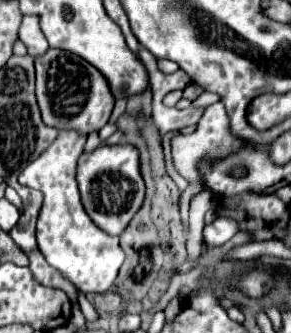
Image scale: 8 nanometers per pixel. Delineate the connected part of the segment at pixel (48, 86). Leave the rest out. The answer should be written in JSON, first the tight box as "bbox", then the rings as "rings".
{"bbox":[35,49,115,135],"rings":[[[49,49],[45,55],[39,55],[35,59],[35,69],[37,69],[37,101],[43,121],[49,127],[89,135],[107,125],[115,99],[111,95],[105,77],[93,65],[89,65],[85,59],[69,51]]]}

